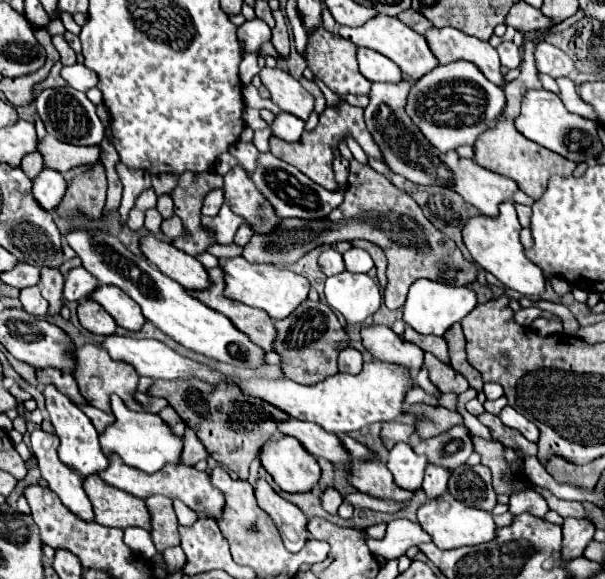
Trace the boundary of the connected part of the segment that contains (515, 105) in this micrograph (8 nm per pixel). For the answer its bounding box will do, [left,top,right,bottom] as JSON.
[475,40,575,200]

